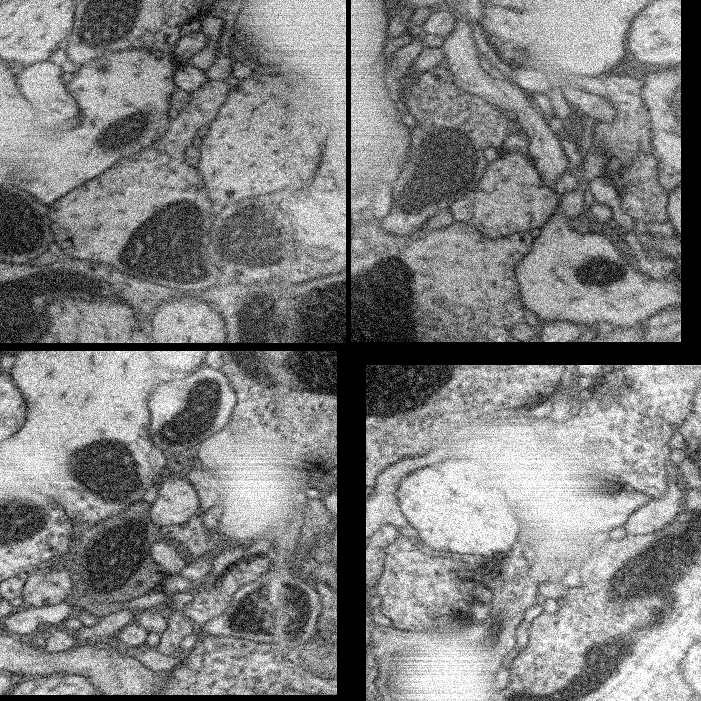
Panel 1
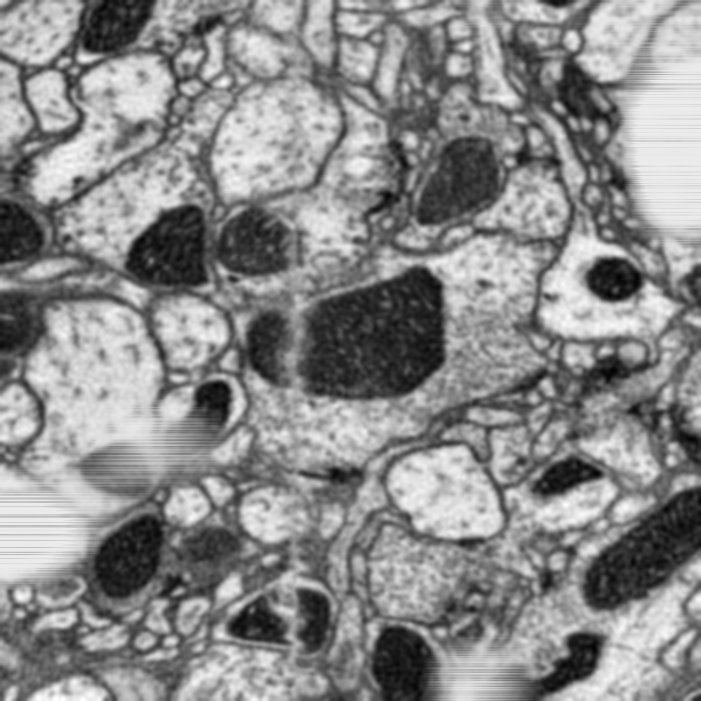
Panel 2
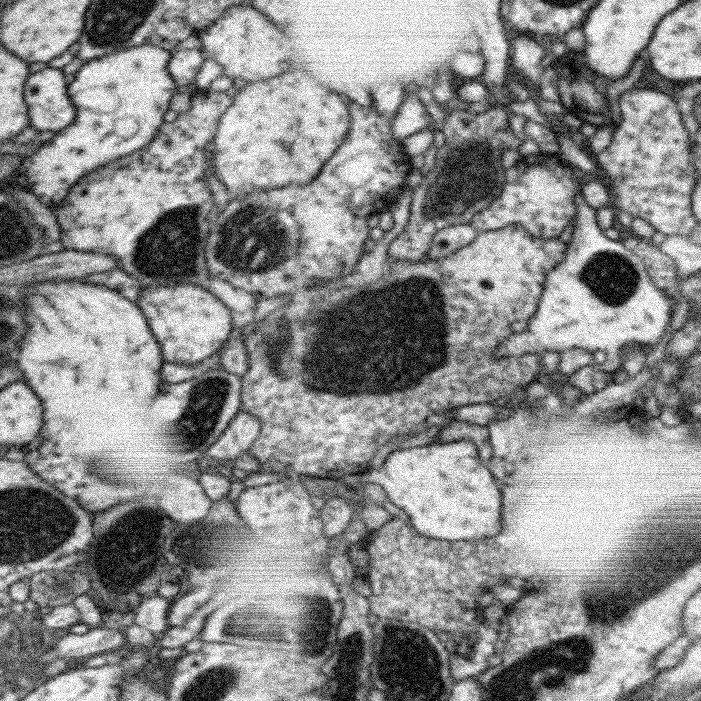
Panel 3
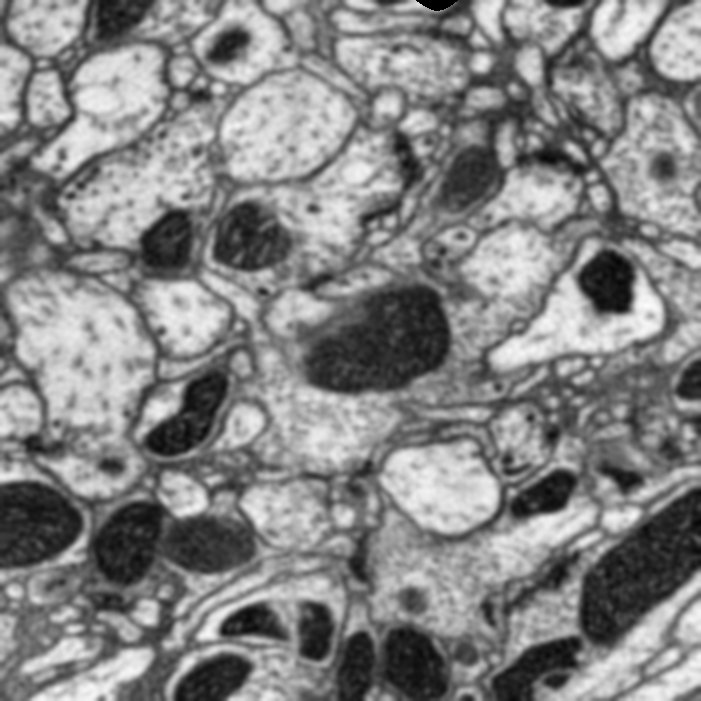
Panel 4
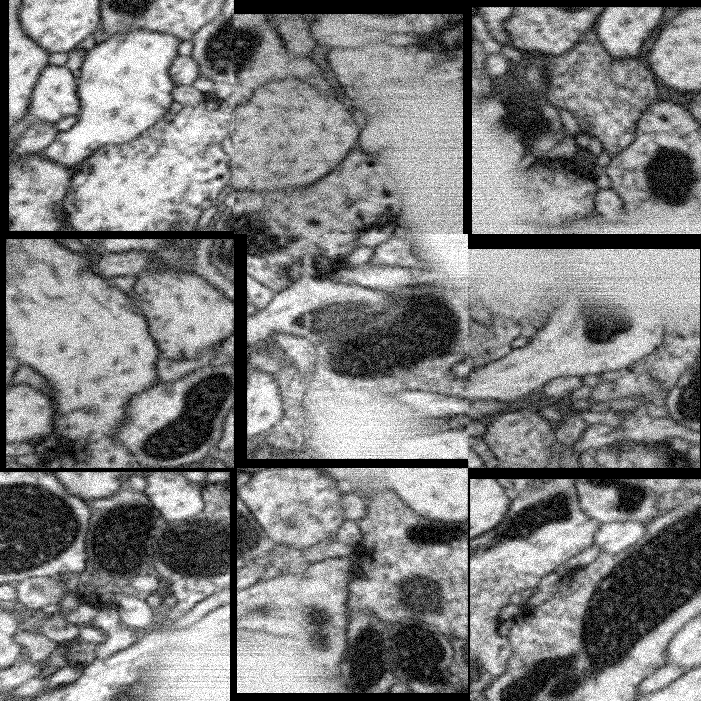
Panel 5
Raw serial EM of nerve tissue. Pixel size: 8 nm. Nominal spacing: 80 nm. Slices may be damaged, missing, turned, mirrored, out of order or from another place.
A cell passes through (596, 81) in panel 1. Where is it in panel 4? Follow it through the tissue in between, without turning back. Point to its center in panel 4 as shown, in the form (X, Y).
(656, 167)

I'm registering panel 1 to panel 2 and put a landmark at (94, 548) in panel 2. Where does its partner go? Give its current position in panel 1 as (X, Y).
(80, 542)

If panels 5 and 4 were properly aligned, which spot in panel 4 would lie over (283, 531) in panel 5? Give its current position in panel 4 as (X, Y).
(280, 540)

